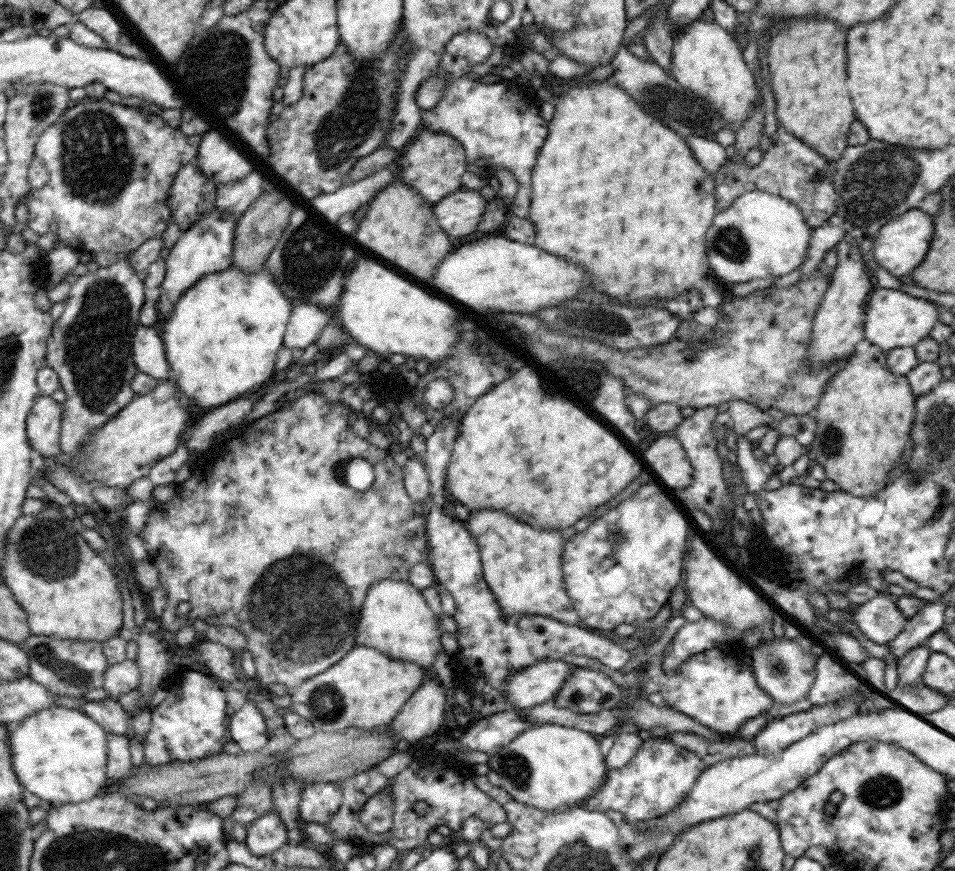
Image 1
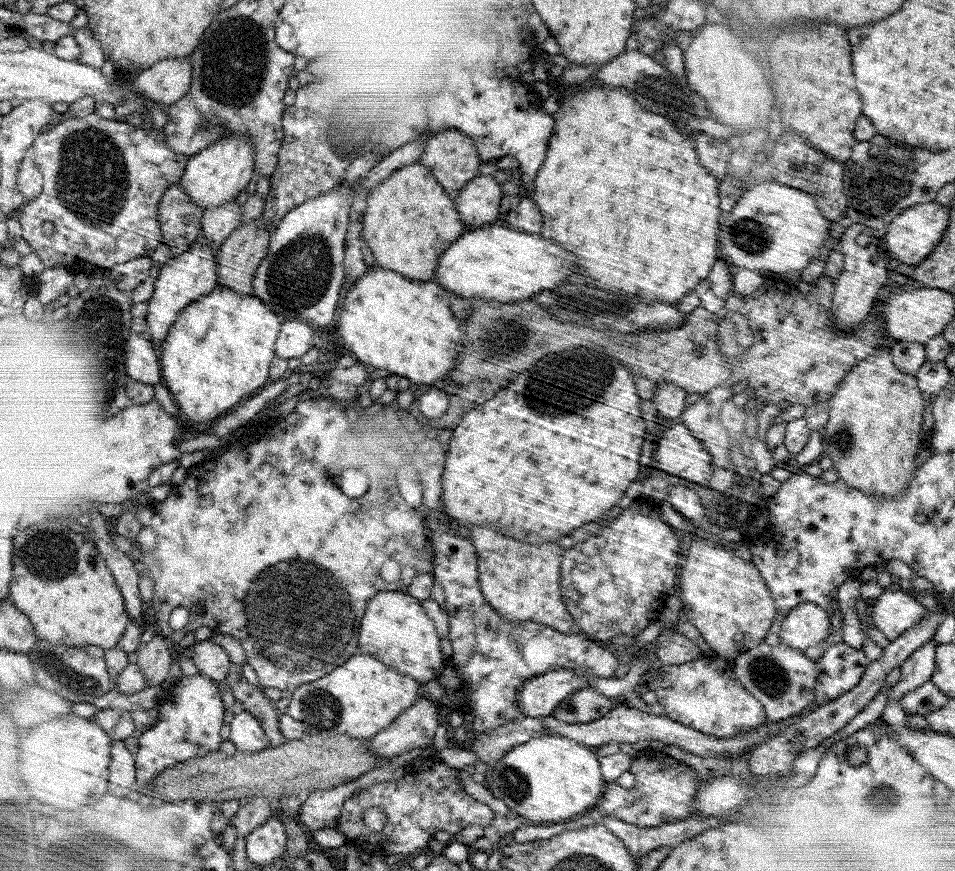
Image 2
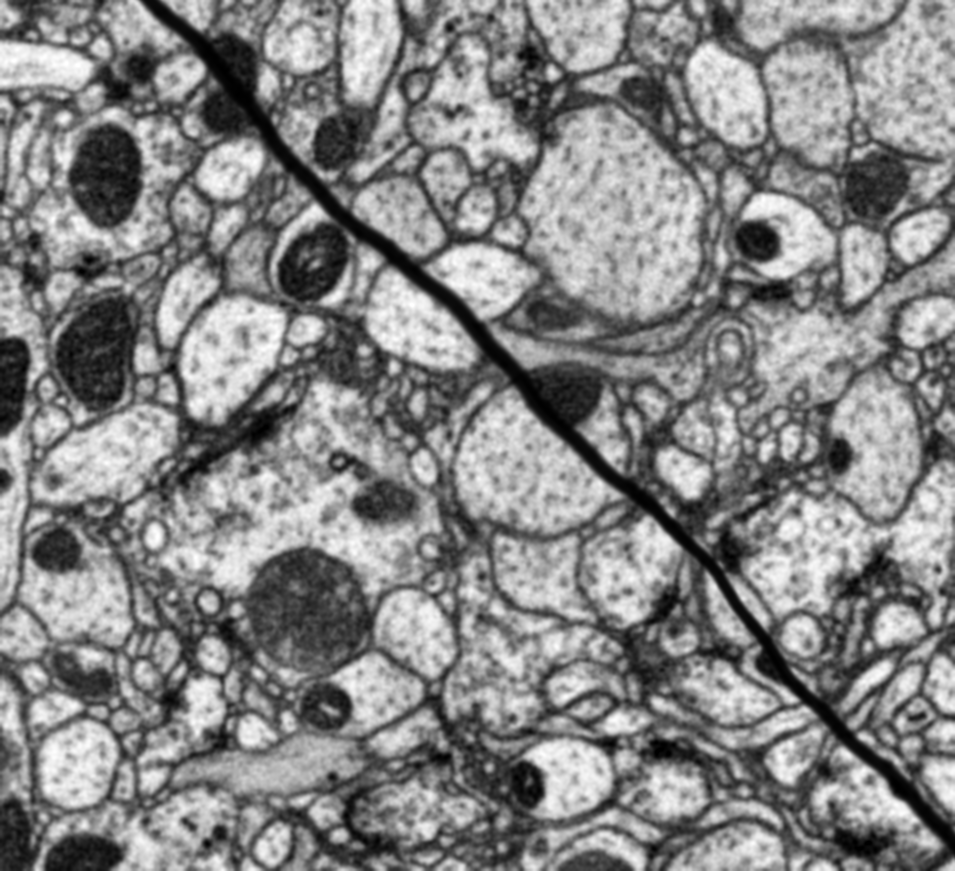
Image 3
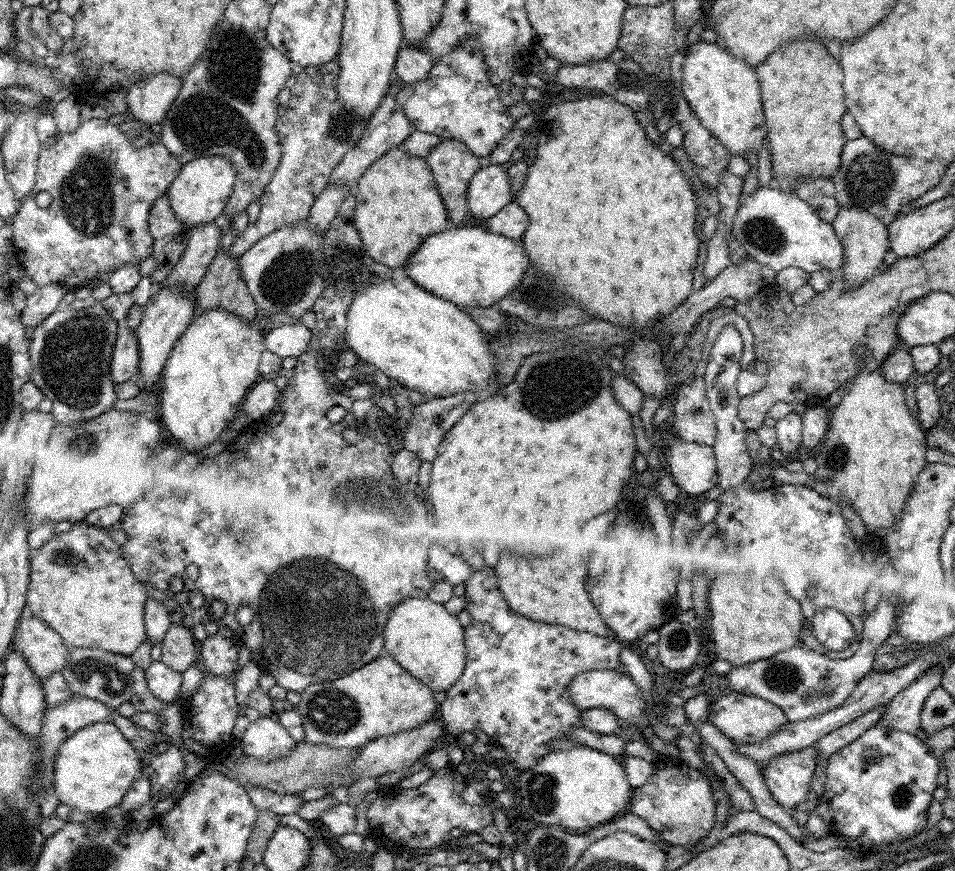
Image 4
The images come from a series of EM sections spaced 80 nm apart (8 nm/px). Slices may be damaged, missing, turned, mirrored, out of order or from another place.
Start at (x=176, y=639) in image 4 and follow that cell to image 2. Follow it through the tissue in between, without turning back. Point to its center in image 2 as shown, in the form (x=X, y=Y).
(x=154, y=658)

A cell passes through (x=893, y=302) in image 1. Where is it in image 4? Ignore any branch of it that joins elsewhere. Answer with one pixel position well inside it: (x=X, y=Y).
(x=933, y=318)

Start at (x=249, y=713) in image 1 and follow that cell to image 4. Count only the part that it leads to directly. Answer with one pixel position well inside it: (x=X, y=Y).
(x=266, y=740)

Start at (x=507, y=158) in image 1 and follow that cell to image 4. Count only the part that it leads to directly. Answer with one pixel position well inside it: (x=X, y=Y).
(x=457, y=101)

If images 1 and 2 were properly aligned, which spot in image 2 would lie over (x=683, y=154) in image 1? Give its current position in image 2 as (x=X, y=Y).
(x=690, y=146)

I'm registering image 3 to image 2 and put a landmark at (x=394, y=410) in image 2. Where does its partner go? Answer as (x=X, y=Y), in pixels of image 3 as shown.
(x=406, y=398)

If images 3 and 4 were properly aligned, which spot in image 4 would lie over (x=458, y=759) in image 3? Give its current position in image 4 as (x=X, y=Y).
(x=465, y=765)

